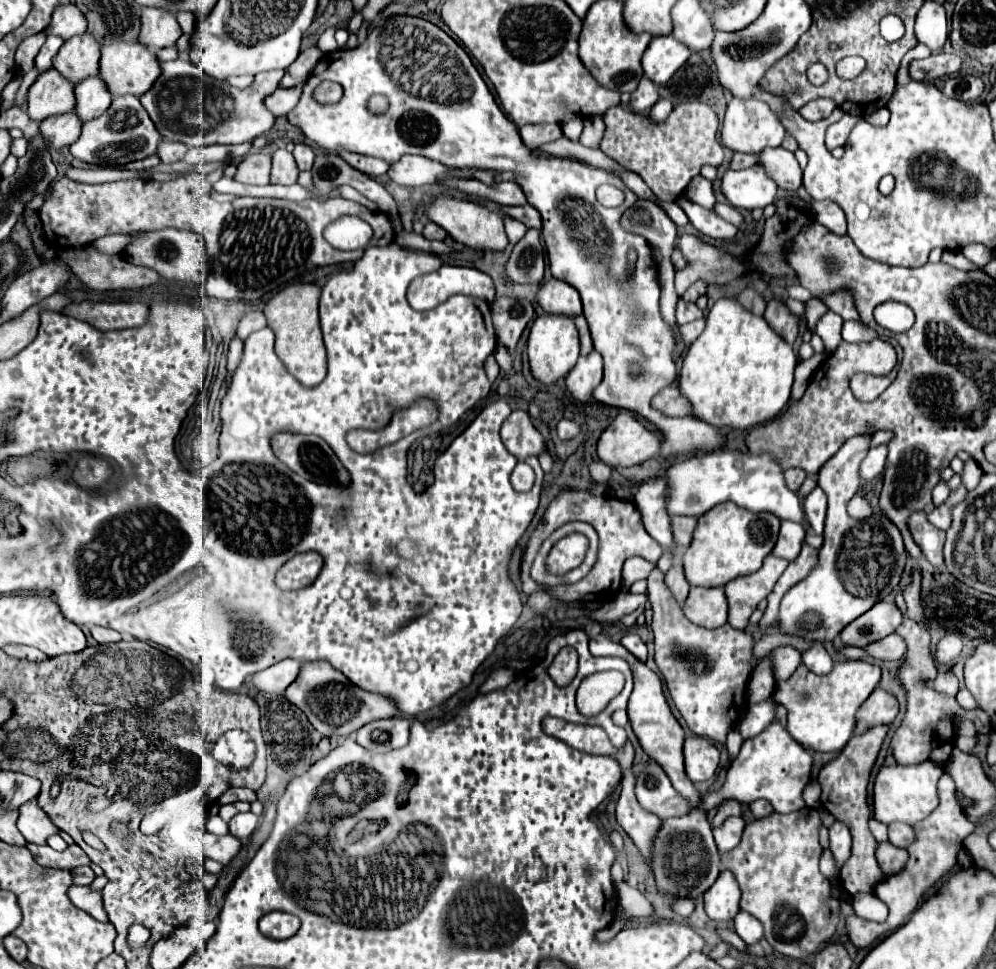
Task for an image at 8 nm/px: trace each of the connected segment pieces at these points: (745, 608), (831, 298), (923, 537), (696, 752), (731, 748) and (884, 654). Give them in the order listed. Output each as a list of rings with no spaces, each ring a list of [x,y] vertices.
[[[767,555],[759,571],[745,577],[737,577],[725,585],[725,597],[729,603],[727,623],[731,627],[735,629],[747,627],[751,613],[757,609],[759,601],[773,591],[777,579],[781,577],[787,565],[789,563],[785,559]]]
[[[837,291],[837,293],[831,293],[827,297],[821,299],[831,311],[835,311],[837,315],[841,315],[845,321],[861,321],[859,319],[859,313],[853,305],[853,297],[849,291]]]
[[[923,511],[911,515],[911,519],[909,519],[909,529],[911,529],[911,535],[913,535],[915,543],[921,547],[923,557],[925,557],[933,567],[943,565],[945,531],[933,527],[933,525],[927,521],[927,515],[925,515]]]
[[[705,737],[685,739],[685,771],[691,781],[707,781],[715,775],[719,765],[719,751]]]
[[[731,729],[729,737],[727,737],[727,743],[725,743],[731,761],[737,757],[737,753],[739,753],[739,749],[741,749],[741,743],[743,743],[743,737],[739,735],[739,731],[737,731],[737,729]]]
[[[891,633],[881,641],[869,643],[867,647],[863,647],[863,651],[881,661],[899,661],[905,655],[905,641],[899,635]]]

